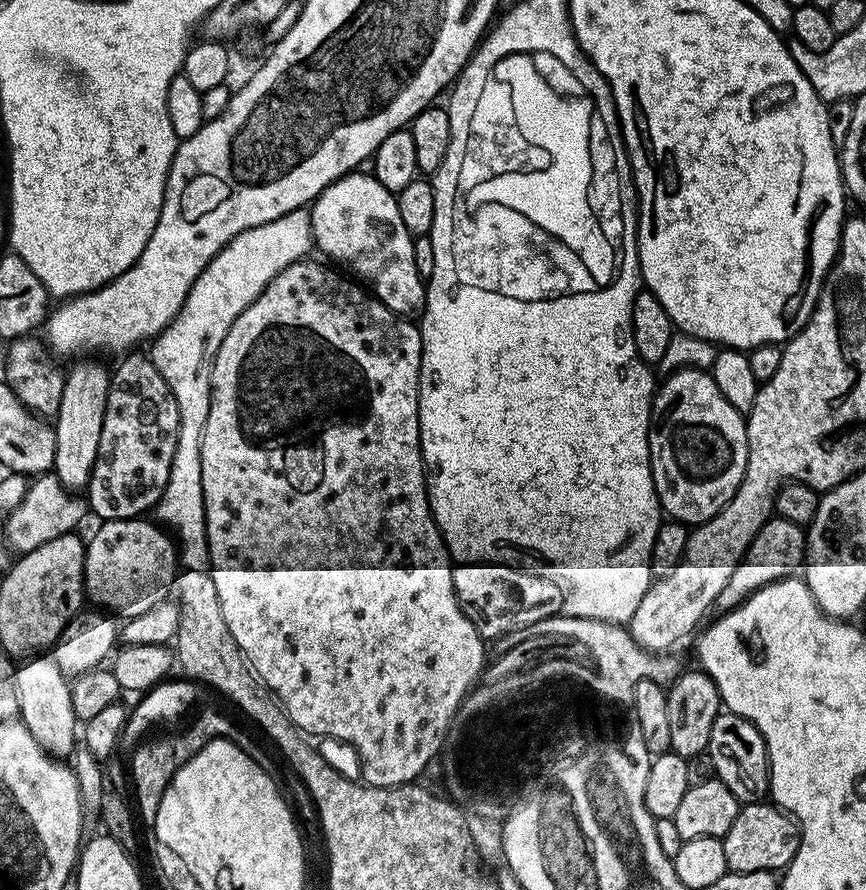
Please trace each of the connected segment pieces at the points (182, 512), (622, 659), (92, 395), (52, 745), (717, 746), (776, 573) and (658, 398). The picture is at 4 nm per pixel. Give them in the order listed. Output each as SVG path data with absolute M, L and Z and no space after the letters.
M307 207L238 234L208 263L206 270L200 272L194 286L190 286L190 294L186 294L182 310L151 341L152 364L170 386L179 410L178 446L174 450L166 490L156 504L154 516L159 523L174 528L179 546L178 562L183 569L205 572L210 566L200 442L210 412L212 363L218 354L218 346L222 346L222 338L226 338L230 326L234 326L234 318L256 301L258 294L266 290L278 273L305 259L313 248L312 218Z
M557 614L546 618L542 622L534 622L534 626L526 626L522 630L514 630L503 638L495 641L494 648L497 653L506 651L507 648L522 642L528 636L536 632L564 632L576 639L583 640L596 653L596 659L600 661L600 672L603 672L600 683L605 690L610 690L617 697L625 697L629 688L638 686L638 682L649 680L665 686L672 683L682 671L682 665L672 657L672 654L657 654L648 652L642 646L636 644L627 627L611 624L605 620L594 618L578 618L567 614Z
M84 358L67 369L62 390L62 406L54 418L56 449L52 468L63 488L84 490L94 470L94 458L98 458L98 441L102 438L102 418L106 418L109 369L103 368L96 358Z
M40 654L36 657L37 660L25 659L21 663L25 664L15 669L14 686L18 694L18 716L43 752L53 758L68 758L71 757L78 739L78 721L74 714L70 682L58 670L51 655Z
M727 710L721 711L720 716L714 722L714 730L710 730L710 742L708 743L710 758L714 758L714 770L716 779L722 781L734 794L741 805L755 804L763 801L769 795L768 790L768 751L762 734L746 718Z
M779 518L766 521L762 530L758 530L754 542L749 546L748 552L740 561L740 565L734 570L734 574L730 574L726 586L722 586L722 594L718 594L715 607L720 608L721 613L732 611L732 609L744 603L758 589L779 580L787 580L793 574L799 573L805 560L805 529L799 524L786 522Z
M679 368L671 375L663 377L662 383L653 395L652 422L648 426L648 449L652 459L652 481L660 499L661 509L671 519L678 520L682 524L689 526L703 524L705 520L708 520L714 514L718 514L718 510L722 510L722 506L726 506L726 502L730 502L730 498L738 490L738 486L744 477L746 462L748 461L748 426L745 413L734 410L734 406L730 406L730 402L726 402L726 398L722 398L722 390L718 390L718 386L714 386L711 371L703 368Z

